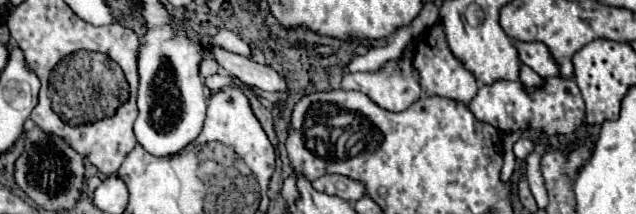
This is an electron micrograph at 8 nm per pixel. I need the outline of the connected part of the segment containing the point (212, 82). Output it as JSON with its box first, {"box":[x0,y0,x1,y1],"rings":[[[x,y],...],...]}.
{"box":[206,74,232,92],"rings":[[[214,74],[214,76],[208,76],[208,78],[206,78],[206,86],[208,86],[212,92],[218,92],[218,90],[222,90],[224,86],[230,86],[230,84],[232,84],[232,78],[230,78],[230,76]]]}

